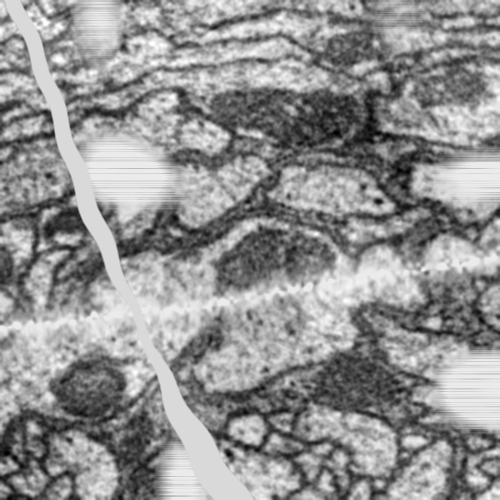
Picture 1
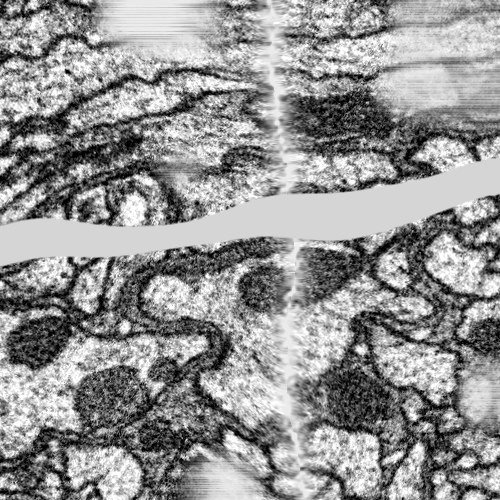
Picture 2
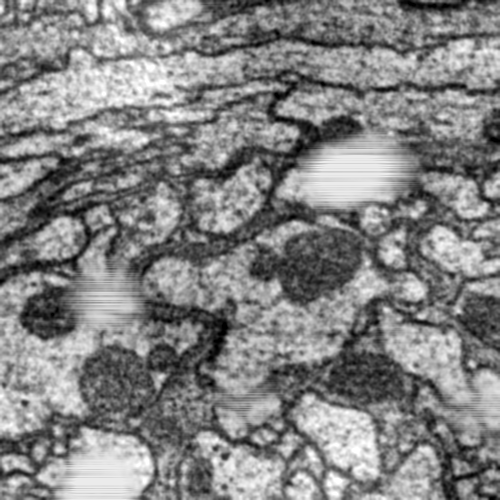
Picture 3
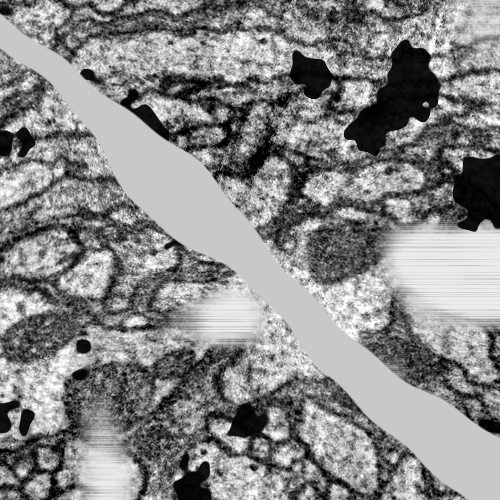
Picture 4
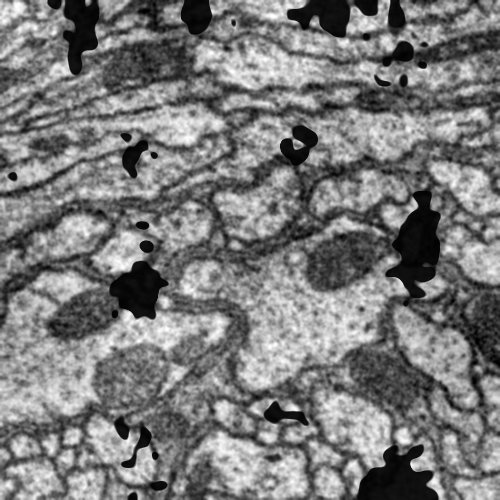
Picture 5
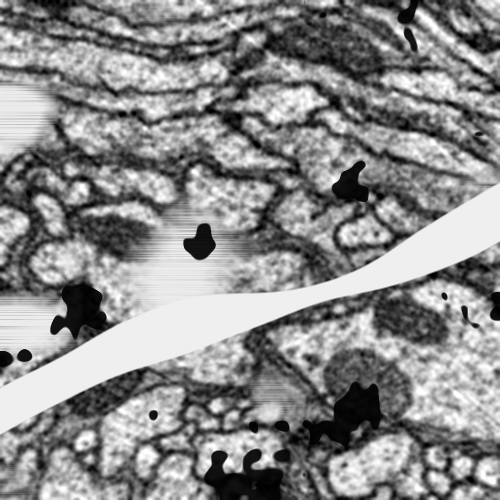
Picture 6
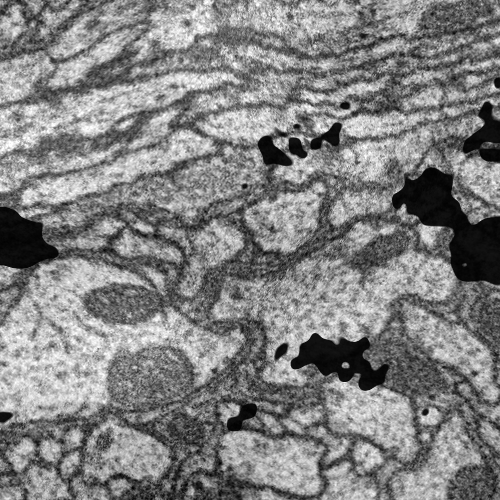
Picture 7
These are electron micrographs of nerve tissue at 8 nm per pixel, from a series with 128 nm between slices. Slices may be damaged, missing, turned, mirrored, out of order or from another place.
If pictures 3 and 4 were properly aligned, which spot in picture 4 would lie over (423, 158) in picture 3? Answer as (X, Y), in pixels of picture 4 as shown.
(440, 140)

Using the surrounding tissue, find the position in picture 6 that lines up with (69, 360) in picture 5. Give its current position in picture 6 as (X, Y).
(446, 371)

